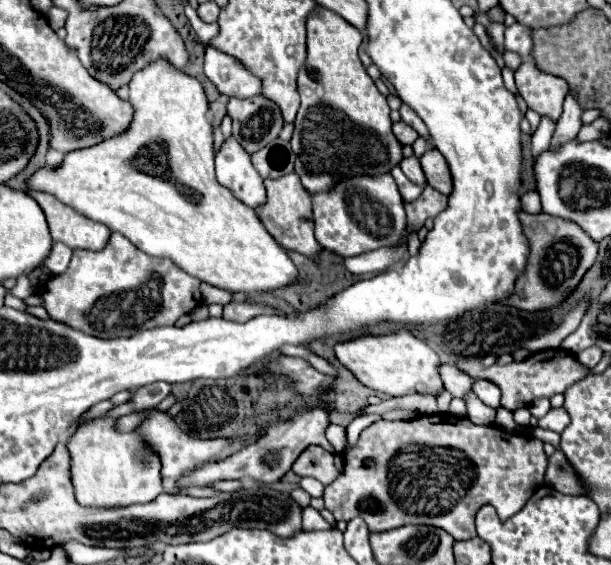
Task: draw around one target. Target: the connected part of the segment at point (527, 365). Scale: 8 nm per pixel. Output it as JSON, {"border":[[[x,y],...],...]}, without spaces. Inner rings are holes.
{"border":[[[562,348],[542,350],[522,362],[510,362],[506,366],[494,364],[490,368],[484,368],[478,360],[460,360],[456,364],[462,370],[466,370],[472,378],[486,378],[498,384],[502,390],[502,406],[510,412],[522,406],[530,406],[536,398],[552,398],[554,394],[562,394],[568,388],[568,384],[582,380],[584,376],[590,374],[590,368],[586,368],[572,352],[566,352]]]}

